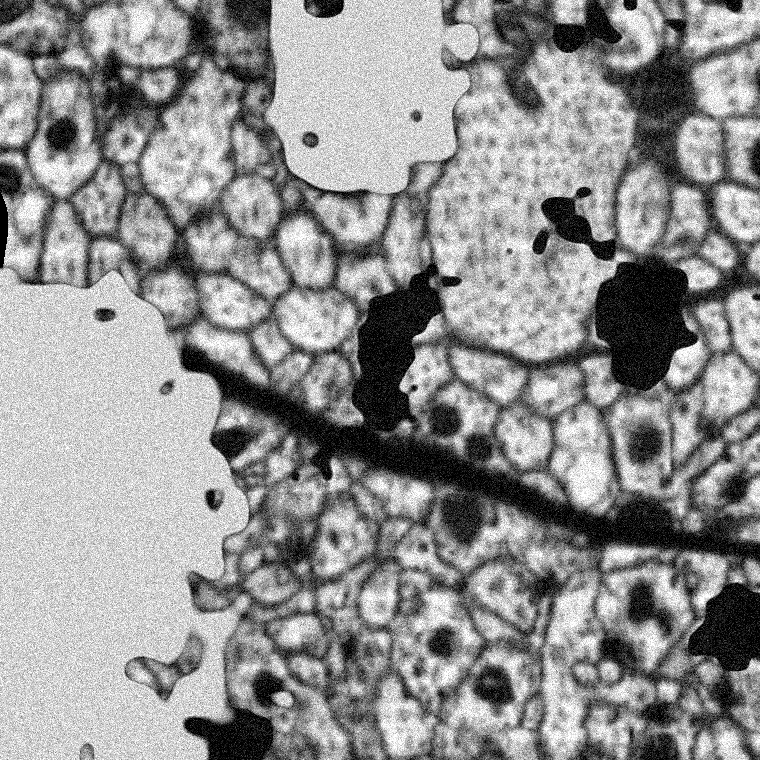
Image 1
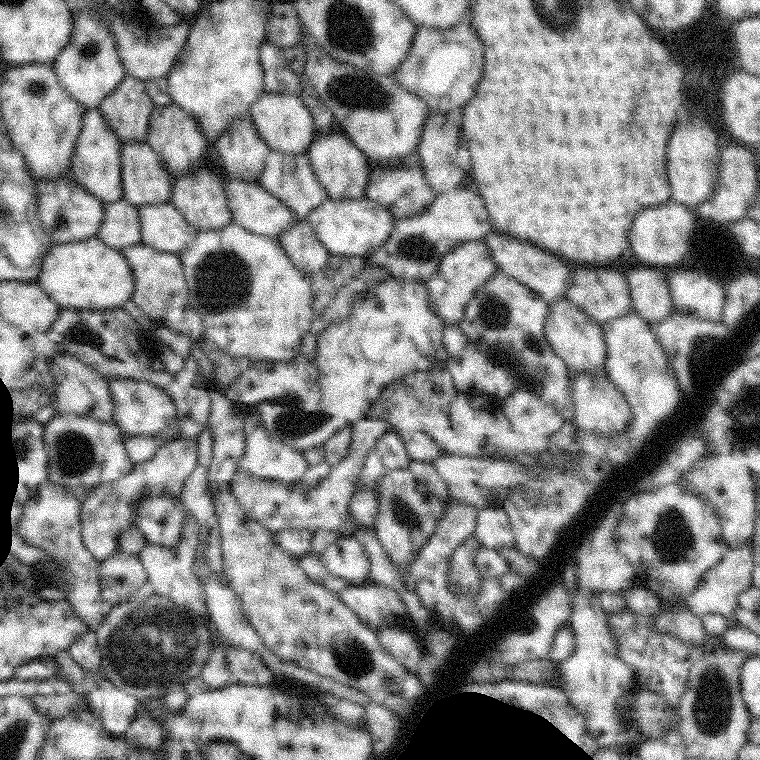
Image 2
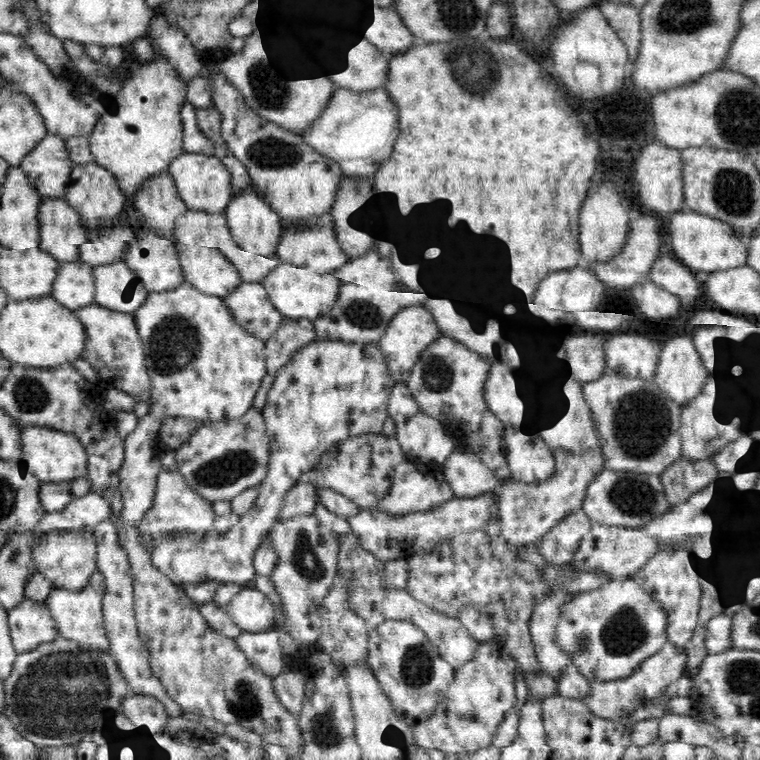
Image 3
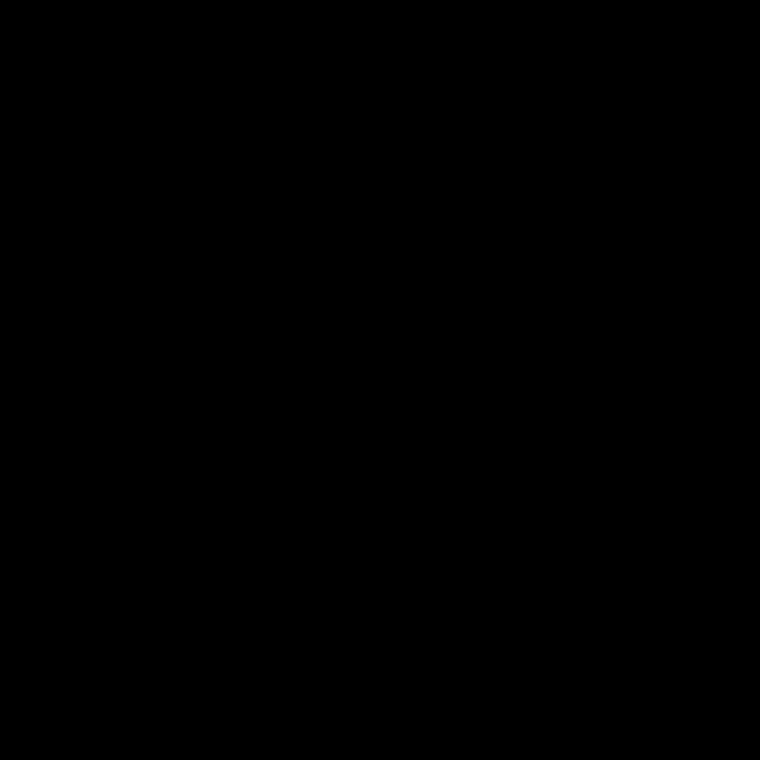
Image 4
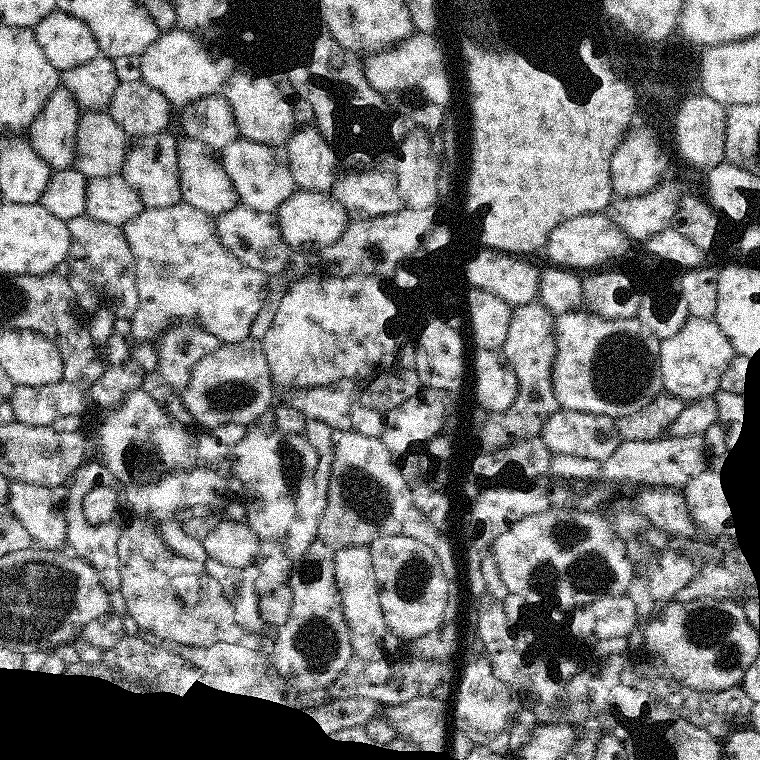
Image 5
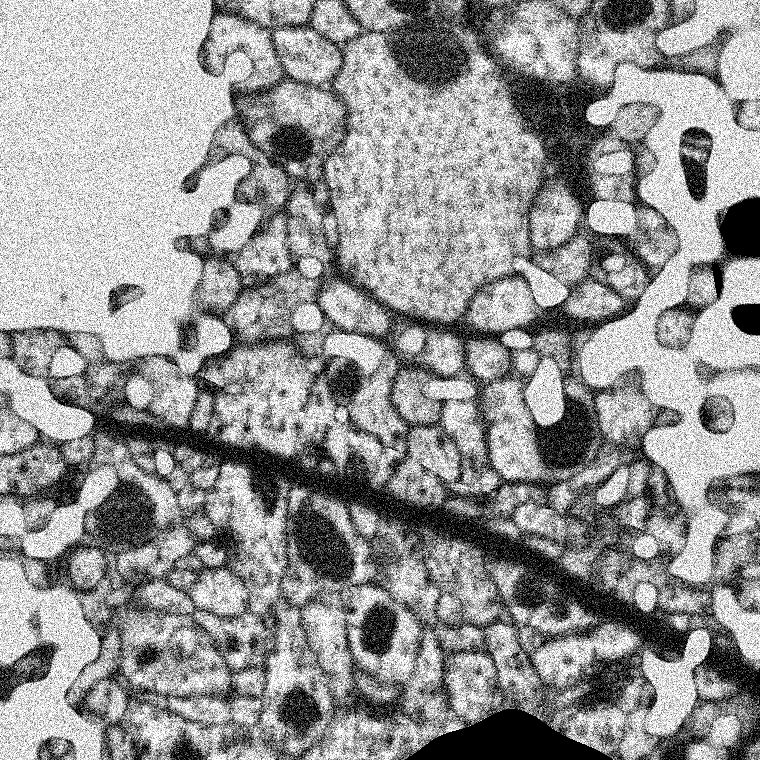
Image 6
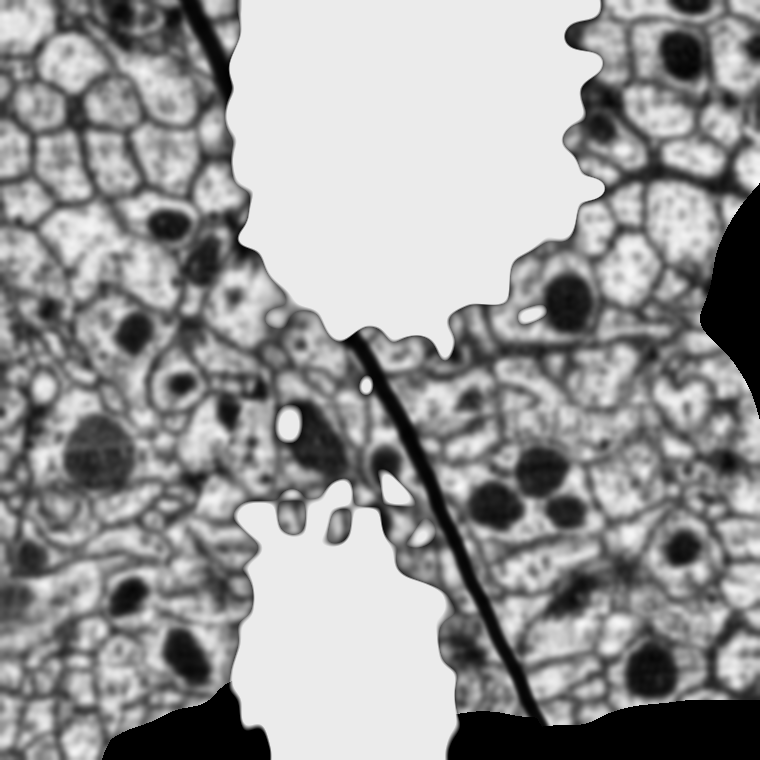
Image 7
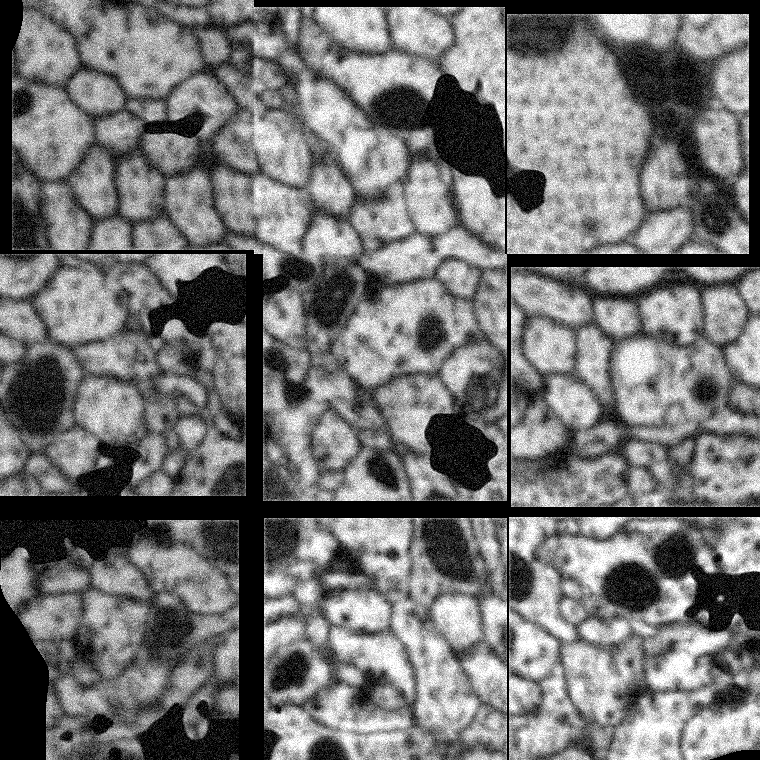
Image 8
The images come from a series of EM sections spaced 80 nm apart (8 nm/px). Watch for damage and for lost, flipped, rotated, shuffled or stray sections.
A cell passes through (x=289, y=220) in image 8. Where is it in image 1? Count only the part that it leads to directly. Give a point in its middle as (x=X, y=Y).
(x=262, y=269)

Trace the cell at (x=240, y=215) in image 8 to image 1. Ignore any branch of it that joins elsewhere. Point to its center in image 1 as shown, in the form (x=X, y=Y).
(x=221, y=297)

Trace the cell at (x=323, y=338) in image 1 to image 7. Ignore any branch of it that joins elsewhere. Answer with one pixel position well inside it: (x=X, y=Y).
(x=222, y=188)

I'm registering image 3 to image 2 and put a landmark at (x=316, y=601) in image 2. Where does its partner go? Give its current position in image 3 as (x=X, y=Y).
(x=218, y=646)

